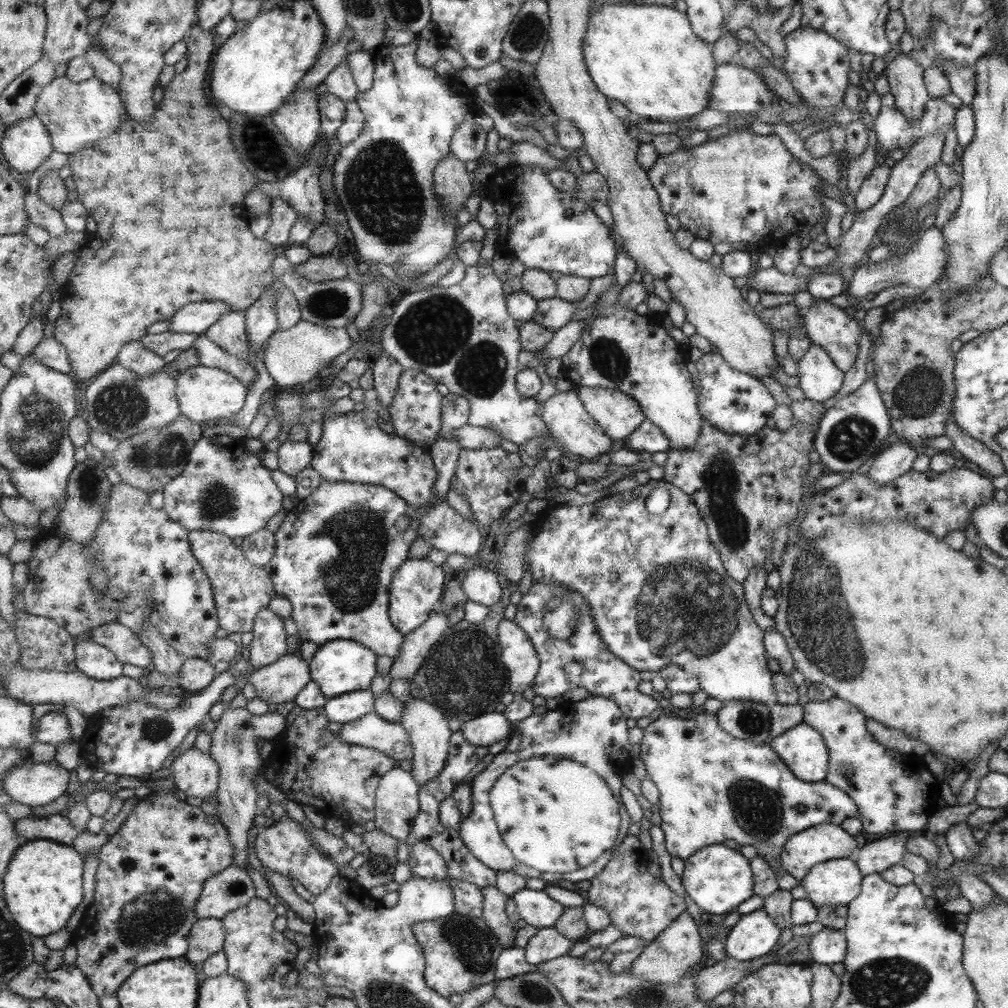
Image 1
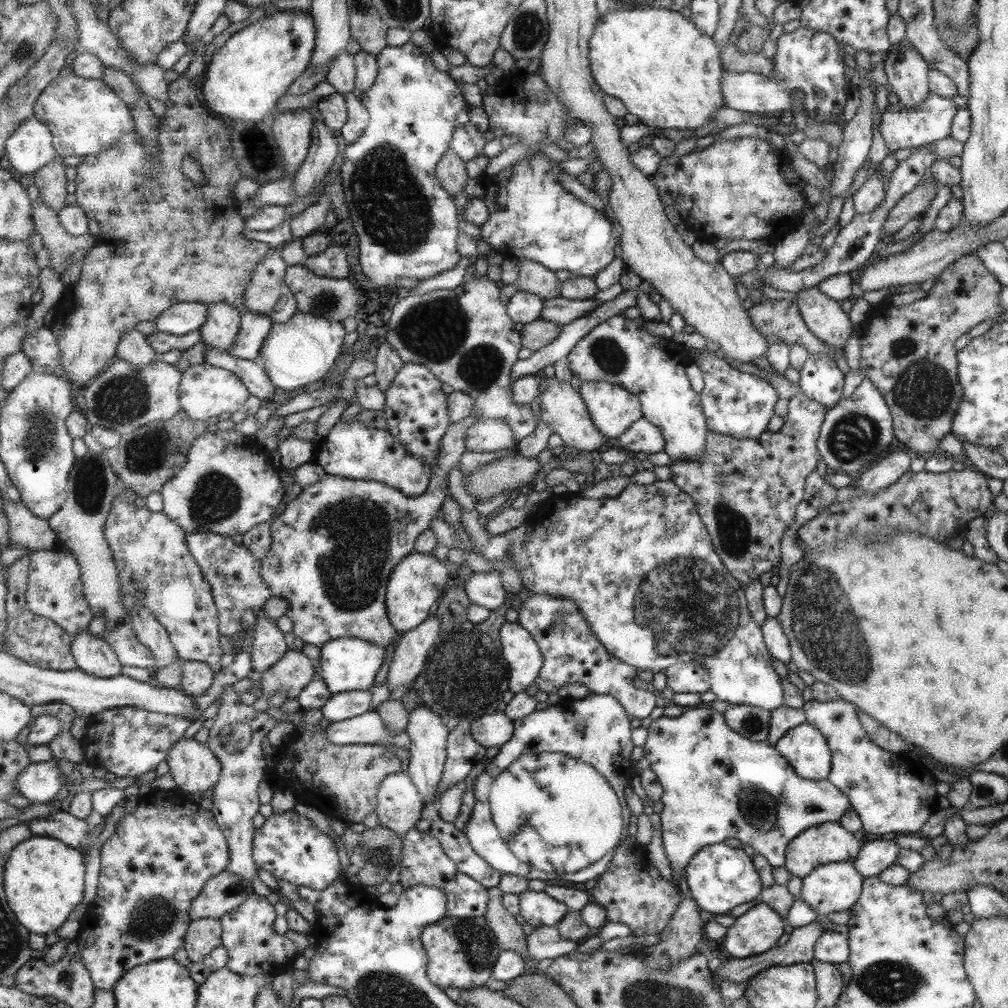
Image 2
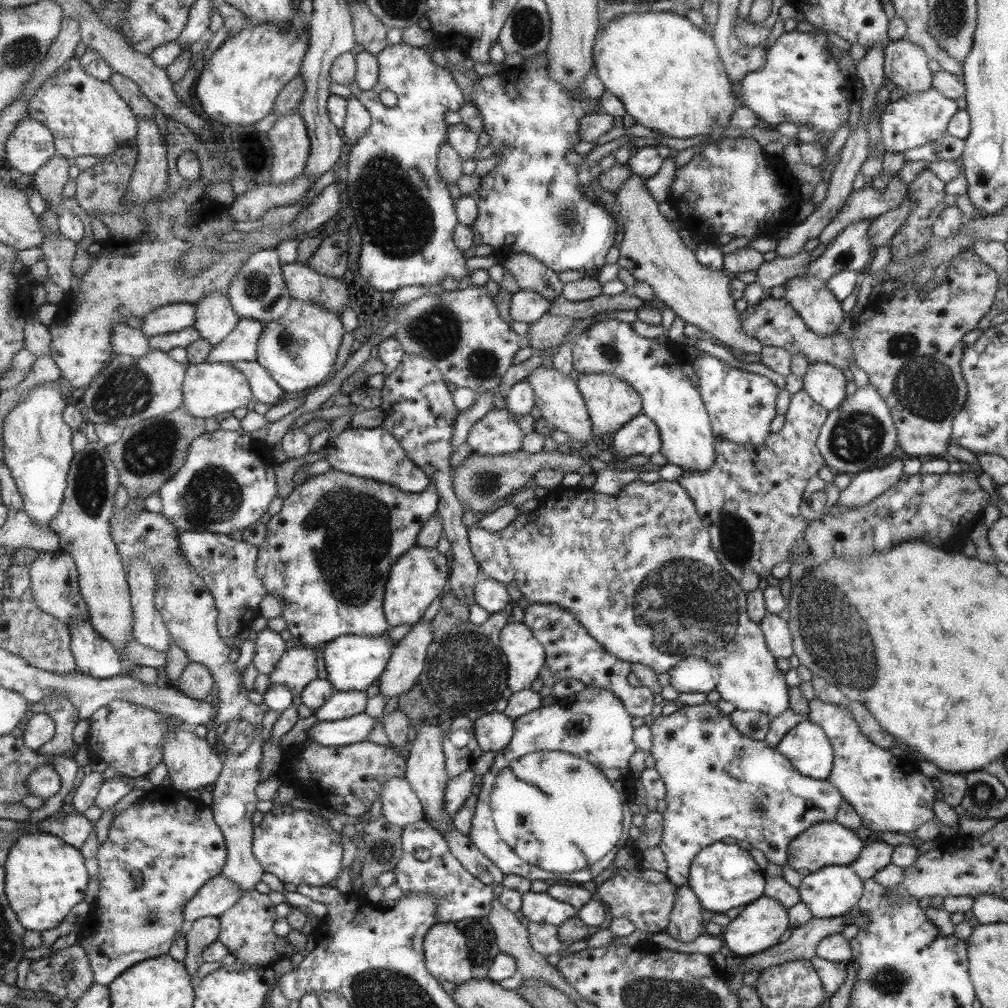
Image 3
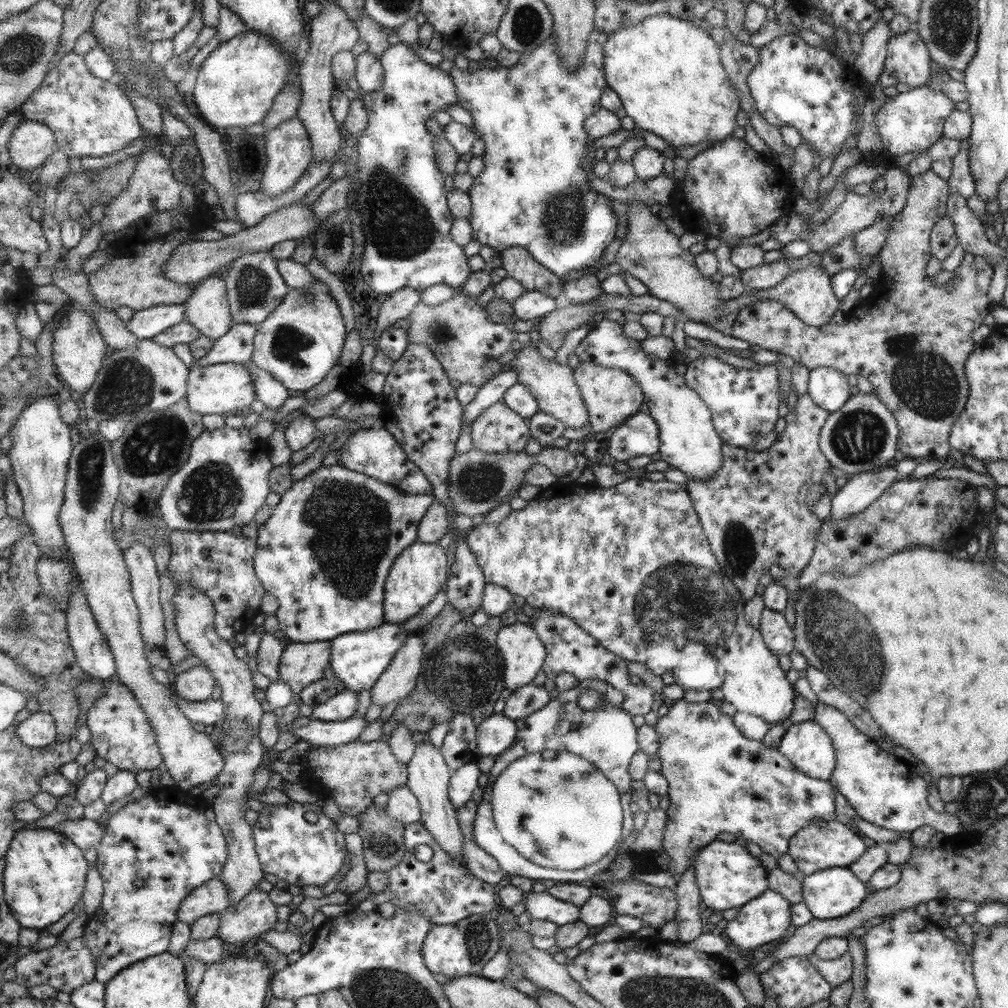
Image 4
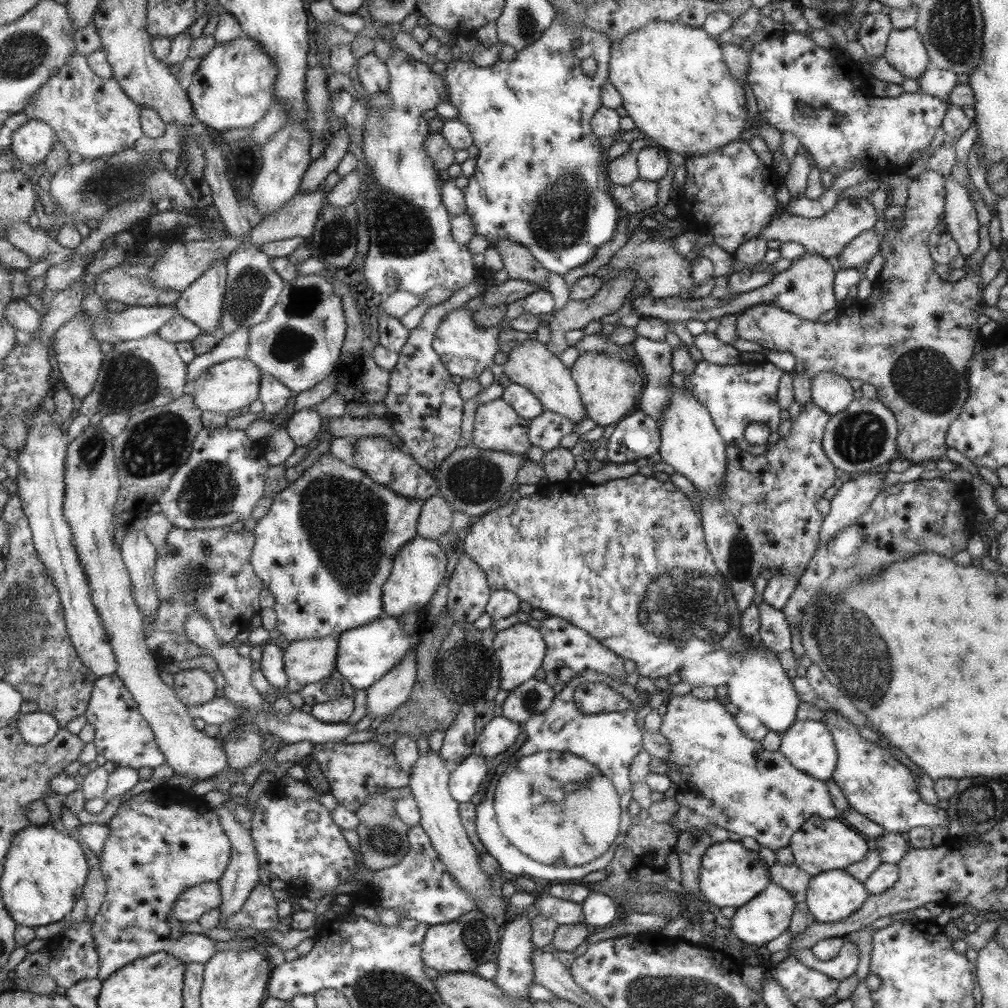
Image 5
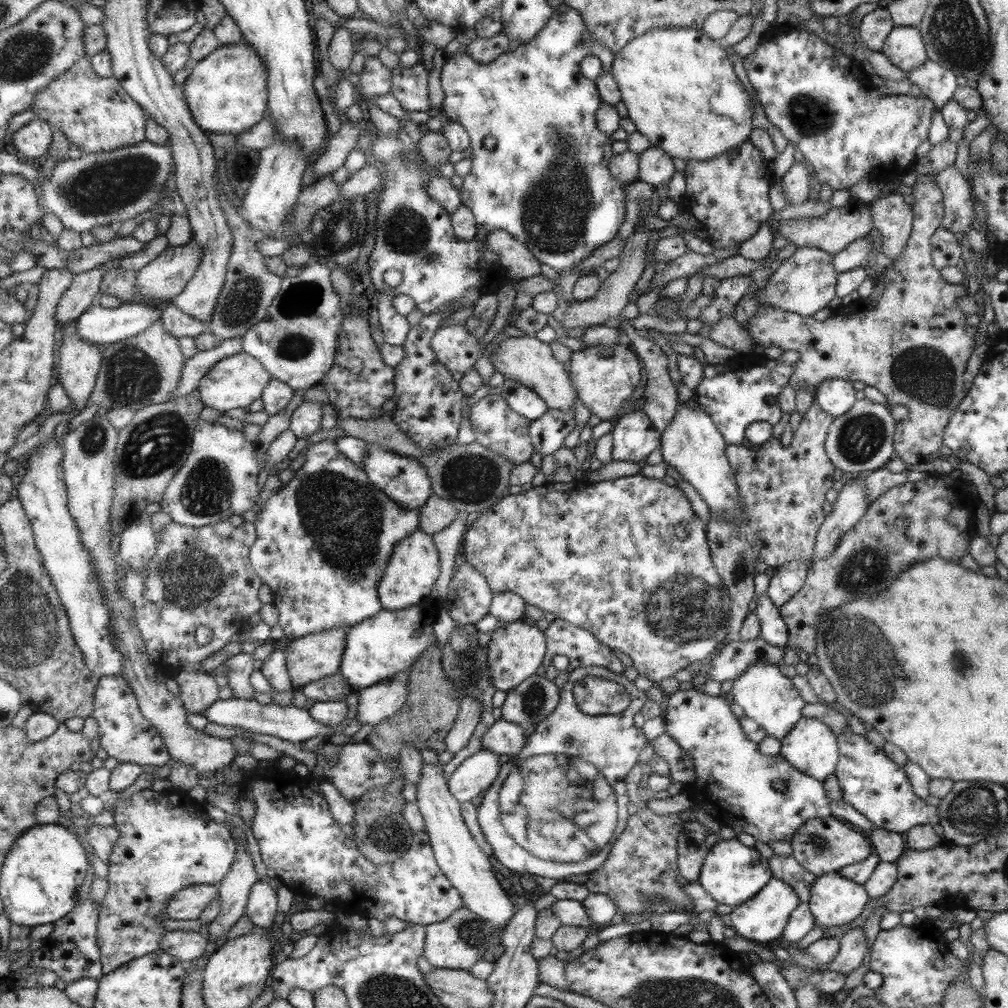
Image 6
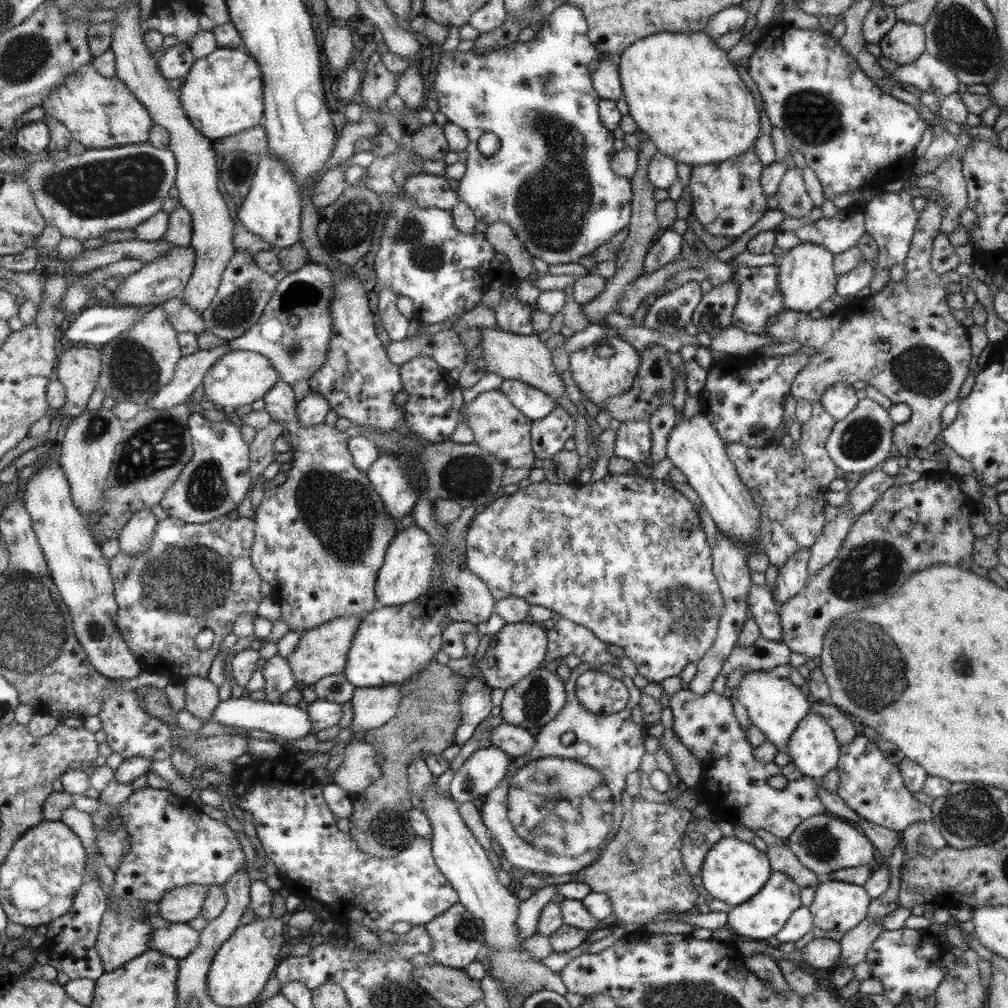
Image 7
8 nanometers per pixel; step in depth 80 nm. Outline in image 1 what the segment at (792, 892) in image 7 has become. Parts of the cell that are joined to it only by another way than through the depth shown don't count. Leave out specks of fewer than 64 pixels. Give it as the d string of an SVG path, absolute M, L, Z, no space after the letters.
M763 908L741 915L735 925L727 929L728 935L723 937L726 956L739 962L745 962L769 955L771 948L775 946L779 938L779 926L774 923L773 919L763 911Z

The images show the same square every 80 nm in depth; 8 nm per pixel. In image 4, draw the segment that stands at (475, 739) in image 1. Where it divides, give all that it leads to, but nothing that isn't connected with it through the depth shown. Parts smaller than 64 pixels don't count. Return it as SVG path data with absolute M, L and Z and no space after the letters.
M503 712L495 713L478 724L478 747L481 756L498 757L516 741L519 727L516 720Z

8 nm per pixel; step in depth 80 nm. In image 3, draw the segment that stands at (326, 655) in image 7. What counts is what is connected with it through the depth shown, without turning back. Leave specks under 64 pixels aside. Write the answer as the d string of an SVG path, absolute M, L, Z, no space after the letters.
M293 642L268 676L270 685L285 685L300 697L305 687L319 676L317 656L312 647Z

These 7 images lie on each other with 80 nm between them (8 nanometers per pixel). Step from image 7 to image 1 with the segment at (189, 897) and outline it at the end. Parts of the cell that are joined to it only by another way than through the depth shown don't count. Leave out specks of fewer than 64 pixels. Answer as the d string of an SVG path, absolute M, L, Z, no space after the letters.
M231 866L212 877L203 890L195 912L198 919L225 919L231 912L247 907L257 896L257 888L247 869Z

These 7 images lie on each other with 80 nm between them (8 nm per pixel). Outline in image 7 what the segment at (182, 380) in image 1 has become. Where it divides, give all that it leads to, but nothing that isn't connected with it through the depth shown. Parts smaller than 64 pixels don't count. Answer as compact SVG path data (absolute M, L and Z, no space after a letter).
M244 350L229 351L207 371L203 381L205 399L223 409L252 406L257 400L264 400L279 380L279 373L266 356Z

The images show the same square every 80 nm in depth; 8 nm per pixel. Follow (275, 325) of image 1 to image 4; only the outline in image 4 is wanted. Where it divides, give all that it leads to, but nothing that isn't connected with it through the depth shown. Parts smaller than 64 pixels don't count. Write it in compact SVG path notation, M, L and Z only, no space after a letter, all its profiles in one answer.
M234 324L225 336L214 342L213 348L205 358L197 360L197 365L204 367L229 362L250 363L256 349L257 331L258 325Z

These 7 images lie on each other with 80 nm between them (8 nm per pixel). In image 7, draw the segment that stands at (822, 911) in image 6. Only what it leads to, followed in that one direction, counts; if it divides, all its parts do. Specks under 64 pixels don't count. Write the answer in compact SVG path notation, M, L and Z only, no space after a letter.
M820 880L808 910L814 928L845 934L866 919L869 894L855 884Z

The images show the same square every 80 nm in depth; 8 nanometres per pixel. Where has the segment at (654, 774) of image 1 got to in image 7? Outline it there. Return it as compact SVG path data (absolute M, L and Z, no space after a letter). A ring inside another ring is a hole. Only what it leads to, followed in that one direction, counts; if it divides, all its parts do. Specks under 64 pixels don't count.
M681 689L670 696L667 704L672 714L672 733L701 765L699 781L705 784L702 803L717 820L739 824L750 831L764 830L785 840L802 820L827 813L818 796L816 780L799 774L791 762L778 768L773 761L762 764L751 756L746 734L739 728L727 698L711 690L699 696ZM778 773L786 778L785 787L779 790L767 785L767 779Z

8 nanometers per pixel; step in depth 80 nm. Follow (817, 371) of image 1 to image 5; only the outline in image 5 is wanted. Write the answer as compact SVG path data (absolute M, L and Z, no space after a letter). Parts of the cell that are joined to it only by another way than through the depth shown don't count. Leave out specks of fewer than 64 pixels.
M818 372L817 375L811 377L810 390L810 402L830 415L846 411L853 402L847 379L836 375L835 372Z

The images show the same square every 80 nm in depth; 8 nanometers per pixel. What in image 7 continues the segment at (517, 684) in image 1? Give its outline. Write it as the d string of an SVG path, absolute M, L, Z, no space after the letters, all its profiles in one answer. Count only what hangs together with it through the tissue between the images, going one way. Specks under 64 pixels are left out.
M530 620L507 623L500 631L497 631L497 634L492 636L485 655L478 662L484 680L493 689L502 688L506 691L515 686L539 669L541 664L545 664L548 639L548 630L545 630L541 624Z

